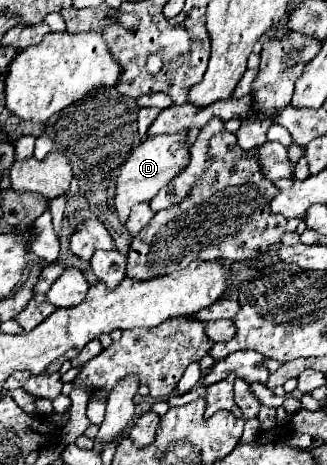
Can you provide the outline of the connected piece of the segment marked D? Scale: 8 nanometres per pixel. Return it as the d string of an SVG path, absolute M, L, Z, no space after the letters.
M186 131L176 133L176 135L150 137L144 143L140 143L130 153L130 157L122 163L120 173L116 177L116 195L114 195L114 207L116 207L116 213L118 213L120 223L124 223L124 217L122 215L130 213L132 205L142 203L142 201L150 201L152 197L156 197L156 193L172 177L176 177L182 167L186 167L186 163L188 163L188 147L184 145L184 139L186 139Z

